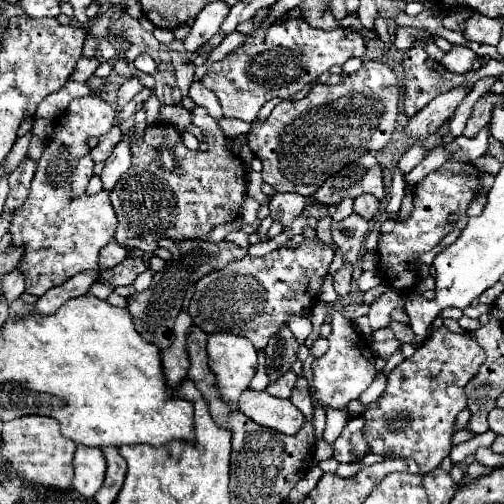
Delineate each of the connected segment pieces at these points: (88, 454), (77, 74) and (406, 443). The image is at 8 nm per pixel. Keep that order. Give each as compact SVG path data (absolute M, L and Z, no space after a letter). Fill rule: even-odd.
M77 445L73 457L73 489L85 497L93 497L103 485L105 457L97 447Z
M83 57L79 63L77 63L77 69L73 71L73 75L71 75L71 79L73 81L87 81L93 73L95 73L95 69L99 67L99 61L95 59L95 57L91 57L91 59L87 59L87 57Z
M445 325L435 329L421 347L413 353L413 357L405 359L401 365L397 365L391 375L387 377L387 389L383 395L371 403L365 411L365 437L371 447L371 453L383 455L383 457L411 457L415 463L431 473L439 467L439 463L449 455L451 451L451 437L453 437L453 425L459 411L465 409L465 385L477 375L481 363L485 361L485 351L477 345L471 333L453 333Z

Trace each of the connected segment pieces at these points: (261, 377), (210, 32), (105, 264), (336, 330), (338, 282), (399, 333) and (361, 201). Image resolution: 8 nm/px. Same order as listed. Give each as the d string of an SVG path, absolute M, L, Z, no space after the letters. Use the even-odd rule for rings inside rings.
M261 351L261 353L259 353L259 369L257 369L253 381L249 383L249 387L255 389L255 391L261 391L261 389L265 391L267 385L269 385L269 377L267 377L267 373L265 373L265 353Z
M215 1L211 5L207 5L197 15L197 21L191 27L191 33L183 39L185 51L195 53L203 43L207 43L221 29L221 23L223 23L227 13L229 13L229 7L223 1Z
M111 239L99 253L99 267L101 269L113 269L127 257L127 249L119 245L115 239Z
M339 311L331 313L331 325L333 333L329 339L329 349L321 357L313 361L313 381L311 381L311 401L313 405L321 409L347 409L347 403L353 399L359 399L359 395L373 383L377 369L375 369L375 355L365 343L367 339L361 337L353 323L345 319Z
M343 263L343 267L335 273L333 289L340 297L347 295L351 291L351 273L353 273L353 265L351 263Z
M391 321L391 329L395 331L395 337L397 337L401 343L411 343L411 341L413 341L413 331L411 331L411 327L401 325L401 323L397 323L397 321Z
M359 195L355 199L355 213L363 215L365 219L373 219L377 215L377 211L379 211L379 205L381 205L381 201L377 197L373 197L373 195Z

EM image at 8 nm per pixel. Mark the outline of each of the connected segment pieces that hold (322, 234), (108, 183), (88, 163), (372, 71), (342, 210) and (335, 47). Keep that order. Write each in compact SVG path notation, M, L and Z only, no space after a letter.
M325 215L323 219L319 219L319 223L317 223L317 227L315 227L315 233L317 233L317 237L319 237L323 243L329 243L329 247L335 252L336 245L334 241L331 241L329 225L331 225L331 215Z
M125 137L123 141L119 141L115 151L111 153L111 157L105 161L105 167L101 173L101 181L103 181L105 191L111 191L115 187L115 183L119 181L119 177L131 167L129 143L131 143L131 137Z
M85 155L85 157L81 157L81 161L79 161L79 165L77 165L77 169L73 171L73 175L71 175L71 195L83 195L85 193L85 189L87 189L87 183L89 183L89 179L91 179L91 175L93 175L93 161L91 161L91 155Z
M365 61L359 71L343 77L337 85L315 85L311 93L301 101L281 101L265 123L253 123L251 131L251 151L263 163L263 181L269 183L279 193L299 193L313 195L327 177L341 171L341 167L353 163L363 153L379 151L387 145L387 133L395 129L395 119L399 113L401 83L395 71L379 61Z
M343 199L339 205L337 205L337 213L333 215L333 223L345 219L345 215L351 215L353 213L353 199Z
M269 9L257 11L257 15L253 15L255 31L225 59L213 63L201 79L201 83L217 95L225 117L253 123L259 109L269 99L287 99L333 65L343 65L351 57L367 55L365 37L357 35L353 29L339 25L333 31L323 31L311 27L301 17L291 17L283 23L273 23L269 29L259 29L257 17L267 15Z

